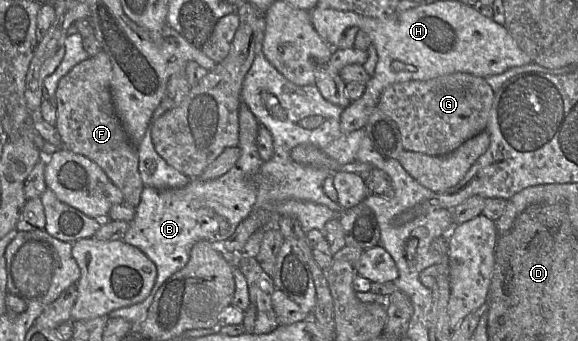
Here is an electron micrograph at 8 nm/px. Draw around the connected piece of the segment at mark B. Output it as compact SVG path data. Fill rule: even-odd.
M241 104L239 111L239 148L241 154L234 166L221 177L201 181L191 179L189 184L182 188L150 188L144 187L141 193L141 200L136 207L136 214L129 224L129 228L122 240L140 249L157 268L155 284L145 300L138 304L115 309L108 314L108 318L121 317L132 325L139 325L145 320L147 311L154 299L155 294L161 285L174 273L182 269L189 260L193 246L199 241L209 241L219 245L222 241L230 237L237 226L248 217L255 208L257 188L253 177L257 176L263 163L257 151L256 138L260 123L255 118L246 104Z

